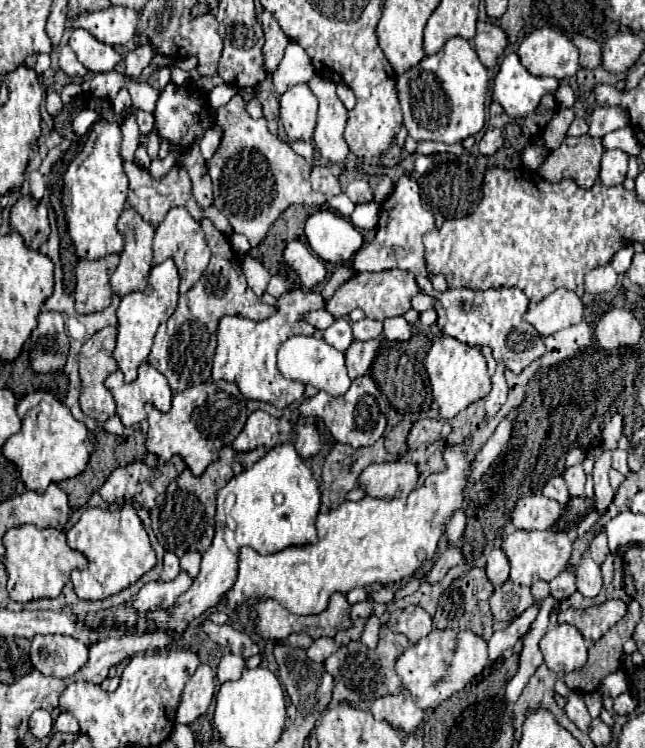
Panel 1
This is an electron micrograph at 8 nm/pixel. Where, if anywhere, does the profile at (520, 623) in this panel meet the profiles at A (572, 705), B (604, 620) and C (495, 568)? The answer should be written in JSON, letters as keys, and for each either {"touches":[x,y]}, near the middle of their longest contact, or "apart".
{"A":"apart","B":"apart","C":"apart"}

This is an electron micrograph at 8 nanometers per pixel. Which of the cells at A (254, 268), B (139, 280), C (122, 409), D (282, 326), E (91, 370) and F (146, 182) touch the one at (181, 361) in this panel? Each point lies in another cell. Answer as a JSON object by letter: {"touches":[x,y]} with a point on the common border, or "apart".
{"A":{"touches":[245,278]},"B":"apart","C":{"touches":[163,375]},"D":{"touches":[217,328]},"E":"apart","F":{"touches":[215,226]}}

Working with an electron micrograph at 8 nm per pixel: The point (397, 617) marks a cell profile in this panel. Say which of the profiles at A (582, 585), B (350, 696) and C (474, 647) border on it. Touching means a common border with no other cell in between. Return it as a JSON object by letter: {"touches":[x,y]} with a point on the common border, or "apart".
{"A":"apart","B":{"touches":[398,632]},"C":{"touches":[422,637]}}

